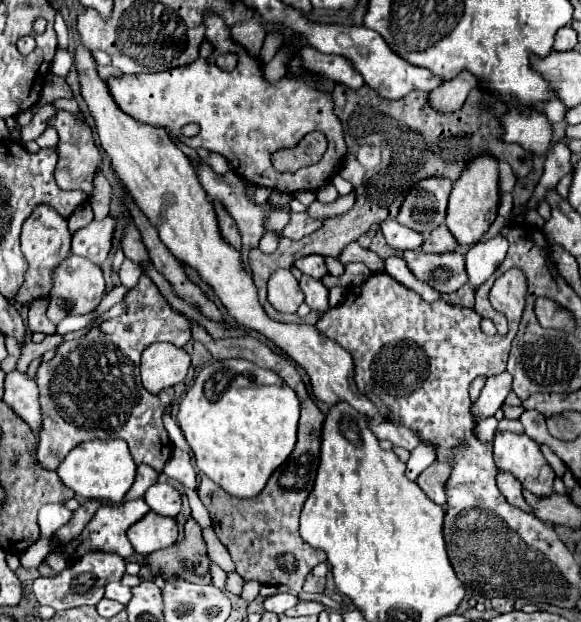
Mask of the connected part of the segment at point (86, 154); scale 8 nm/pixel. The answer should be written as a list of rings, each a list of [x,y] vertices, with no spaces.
[[[58,111],[52,119],[48,119],[48,127],[54,127],[60,135],[60,141],[56,147],[56,151],[58,151],[58,165],[56,165],[56,173],[54,173],[56,183],[62,189],[80,189],[88,195],[88,199],[92,199],[94,177],[102,169],[102,155],[94,143],[90,125],[86,123],[86,119],[78,119],[76,115],[72,115],[68,111]]]

